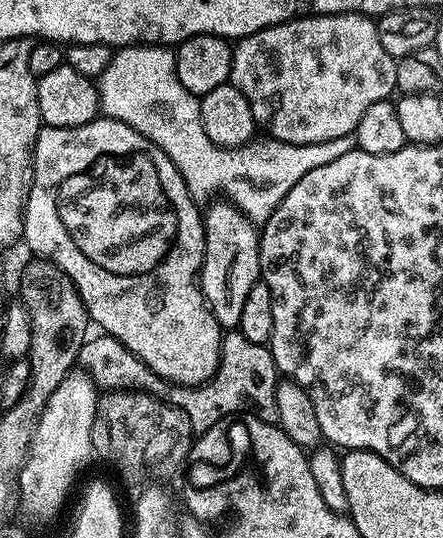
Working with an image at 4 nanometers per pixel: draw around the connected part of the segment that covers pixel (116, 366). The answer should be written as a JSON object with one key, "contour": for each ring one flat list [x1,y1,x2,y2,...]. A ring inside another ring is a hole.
{"contour":[[223,332,218,369,202,385,176,385,163,381,160,375,156,375,156,371,152,371,152,367,148,367,148,363,128,351,128,347,120,343,120,339,109,335,97,336,91,336,82,345,80,363,99,390,137,389,163,398,186,416,191,434,204,434,216,427,220,419,231,418,240,413,254,413,261,421,277,422,276,387,280,374,274,366,274,356,266,345,252,343,252,339,244,339,240,332]]}

